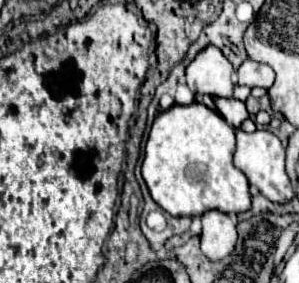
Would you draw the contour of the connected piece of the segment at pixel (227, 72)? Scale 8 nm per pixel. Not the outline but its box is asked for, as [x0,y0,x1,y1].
[187,45,235,97]

